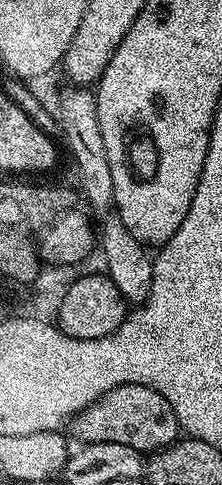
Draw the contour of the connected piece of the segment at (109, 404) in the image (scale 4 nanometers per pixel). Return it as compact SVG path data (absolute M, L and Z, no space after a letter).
M118 384L101 398L97 398L88 408L82 408L73 417L75 432L83 444L100 442L121 442L144 454L154 454L180 439L181 429L177 414L157 394L149 384Z

